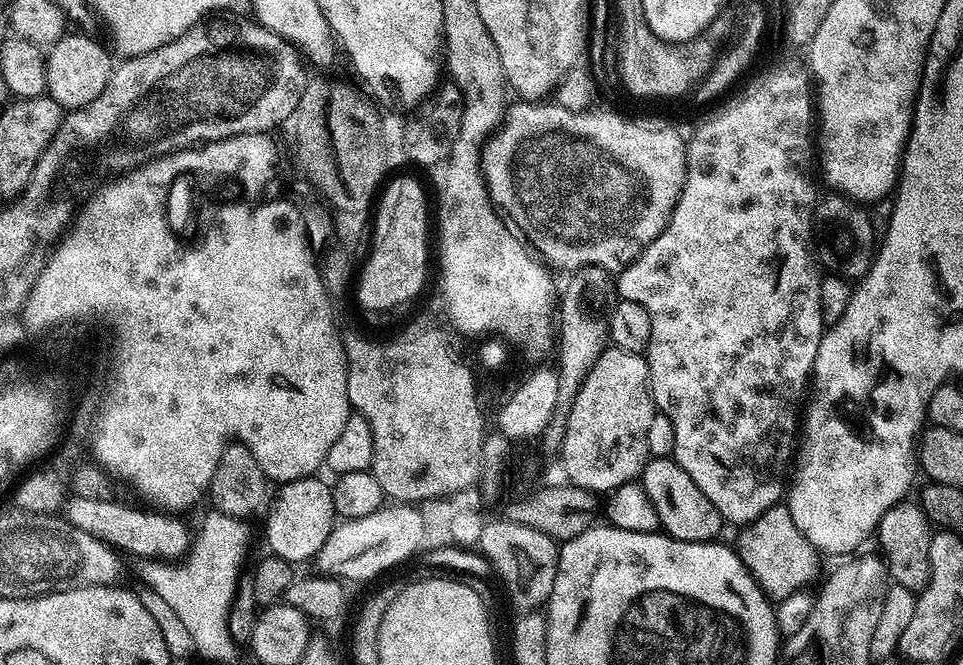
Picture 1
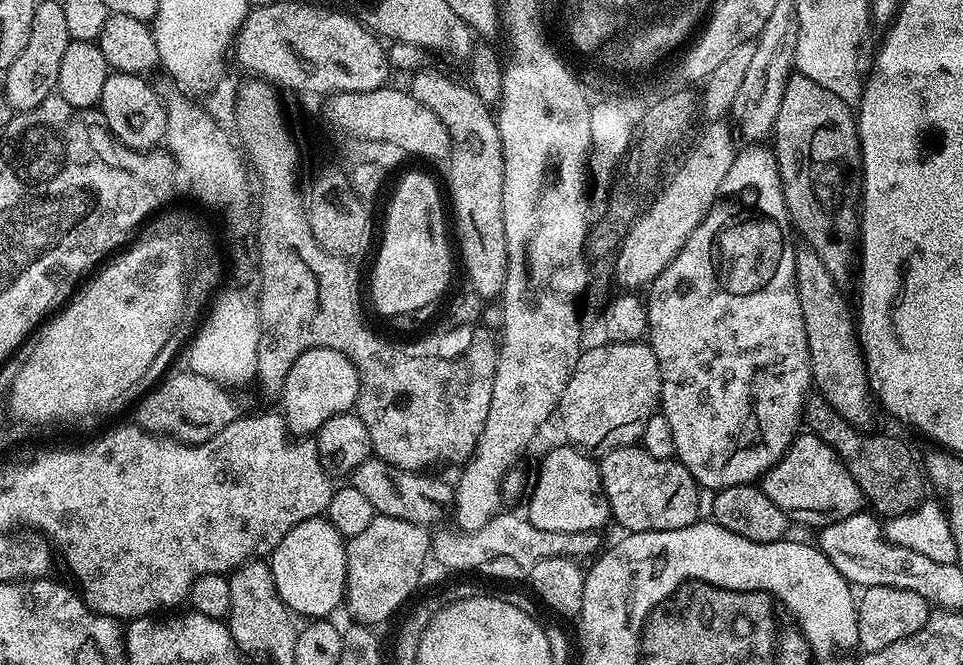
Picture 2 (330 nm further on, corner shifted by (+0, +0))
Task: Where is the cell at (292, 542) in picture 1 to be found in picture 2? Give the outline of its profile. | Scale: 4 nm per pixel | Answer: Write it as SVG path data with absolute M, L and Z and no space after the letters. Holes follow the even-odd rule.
M326 518L315 520L303 520L278 542L276 549L270 554L272 573L274 574L274 586L282 598L282 602L288 611L297 617L304 618L328 618L336 607L344 604L344 587L346 586L346 540L334 530L334 526Z

